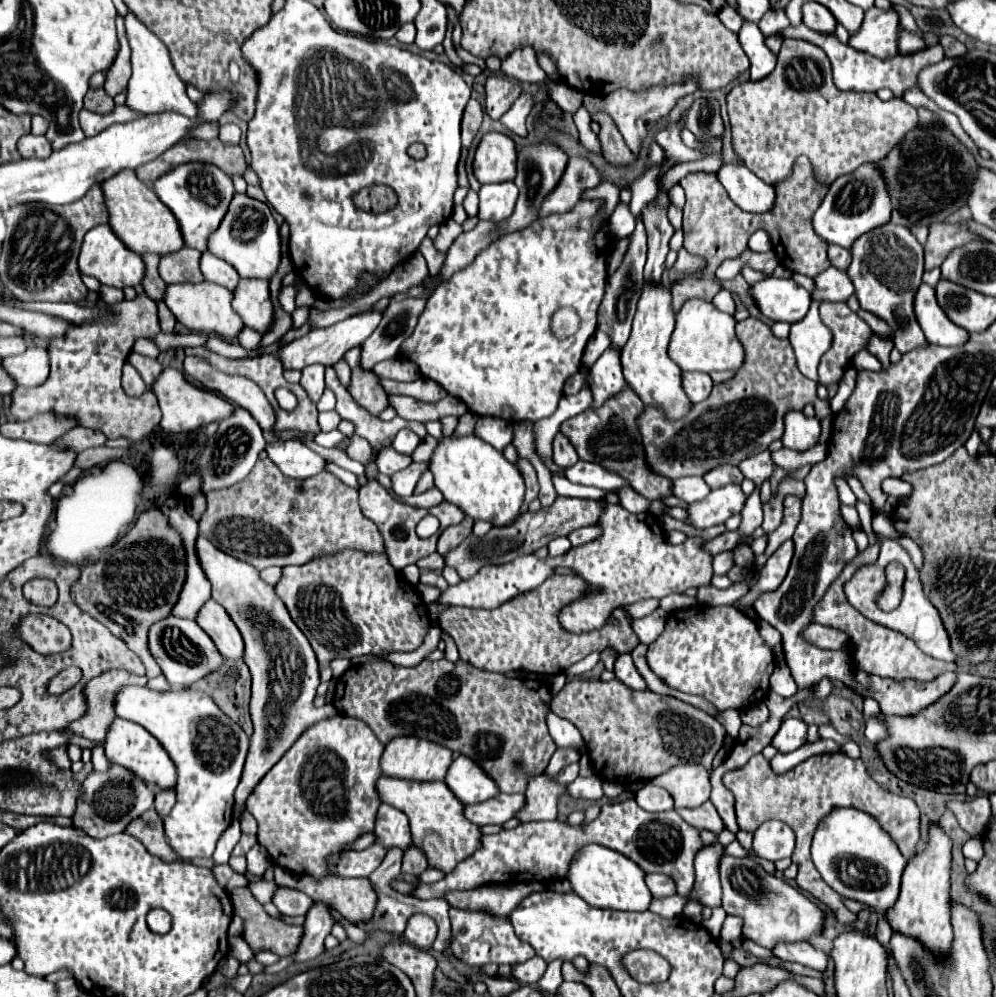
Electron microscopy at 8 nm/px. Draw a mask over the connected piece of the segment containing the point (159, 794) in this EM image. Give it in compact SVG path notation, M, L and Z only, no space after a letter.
M156 790L156 812L166 818L166 814L172 810L176 802L176 796L174 796L174 790Z

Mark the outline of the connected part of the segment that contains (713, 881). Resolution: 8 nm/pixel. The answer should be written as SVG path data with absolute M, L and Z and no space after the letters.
M720 842L702 846L700 852L696 852L694 868L696 868L696 882L692 890L692 898L700 900L704 906L714 908L720 904L722 890L720 890L720 858L724 856L724 846Z

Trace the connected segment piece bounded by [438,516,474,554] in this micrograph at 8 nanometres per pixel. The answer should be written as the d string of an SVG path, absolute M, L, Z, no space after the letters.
M466 516L464 522L446 528L446 530L440 534L440 538L438 538L438 552L440 552L440 554L446 554L450 548L458 546L458 544L472 532L472 524L474 524L474 520Z

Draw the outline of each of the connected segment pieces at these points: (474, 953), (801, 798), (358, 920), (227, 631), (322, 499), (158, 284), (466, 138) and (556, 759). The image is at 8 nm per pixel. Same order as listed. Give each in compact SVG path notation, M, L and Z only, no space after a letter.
M450 908L450 922L452 938L450 946L446 948L446 954L454 956L466 966L480 968L484 964L522 964L534 956L532 946L516 936L516 932L512 930L512 922L508 918L494 918L494 914L488 914L484 910Z
M844 752L812 756L784 774L776 774L771 768L770 761L766 760L762 754L758 754L758 756L752 756L744 768L726 772L722 776L722 782L734 794L736 820L742 830L754 832L766 820L780 820L794 830L796 848L792 854L792 862L798 864L796 882L802 890L814 894L824 904L828 904L836 912L840 922L854 922L856 914L852 914L842 904L842 896L836 894L820 878L810 858L810 842L812 842L816 824L820 818L824 818L824 814L828 814L836 806L852 806L852 808L864 810L880 820L882 828L890 832L890 836L898 844L904 858L912 858L916 854L916 848L920 842L920 830L918 830L920 812L916 802L912 802L912 798L908 796L898 796L880 788L872 780L872 776L866 772L862 760L852 760L844 756Z
M276 866L274 880L276 880L276 884L284 884L284 886L290 886L290 888L302 890L304 894L308 894L313 900L328 903L331 907L332 916L345 929L350 941L362 943L366 940L366 933L355 925L368 922L372 918L374 910L376 910L376 904L378 904L374 884L368 878L340 878L340 876L334 878L334 876L328 876L320 882L316 880L316 884L314 884L314 880L310 880L310 876L296 876L294 872Z
M208 600L202 606L196 622L214 640L218 652L224 658L234 658L234 660L242 658L244 642L242 642L240 630L232 622L232 618L228 618L228 612L218 602Z
M270 458L258 460L252 472L238 484L224 490L210 490L206 496L206 512L200 518L200 536L208 538L216 548L226 554L252 564L258 570L268 566L290 566L306 564L322 556L338 554L340 550L360 550L360 552L386 552L384 540L376 524L360 512L358 492L346 486L332 472L324 470L312 478L294 480L286 478L280 468Z
M144 254L142 256L144 264L146 264L146 276L144 276L144 290L146 294L154 300L154 302L162 302L164 300L164 290L166 290L166 282L160 278L158 274L158 260L160 256L156 254Z
M472 98L462 116L462 146L464 148L470 148L480 124L482 124L482 118L484 118L484 112L482 112L480 100Z
M558 748L558 750L554 752L554 756L550 758L550 764L548 764L548 768L546 768L544 774L546 774L548 778L556 778L564 766L568 766L568 764L572 764L572 762L578 762L578 760L580 760L580 754L578 754L576 750Z

